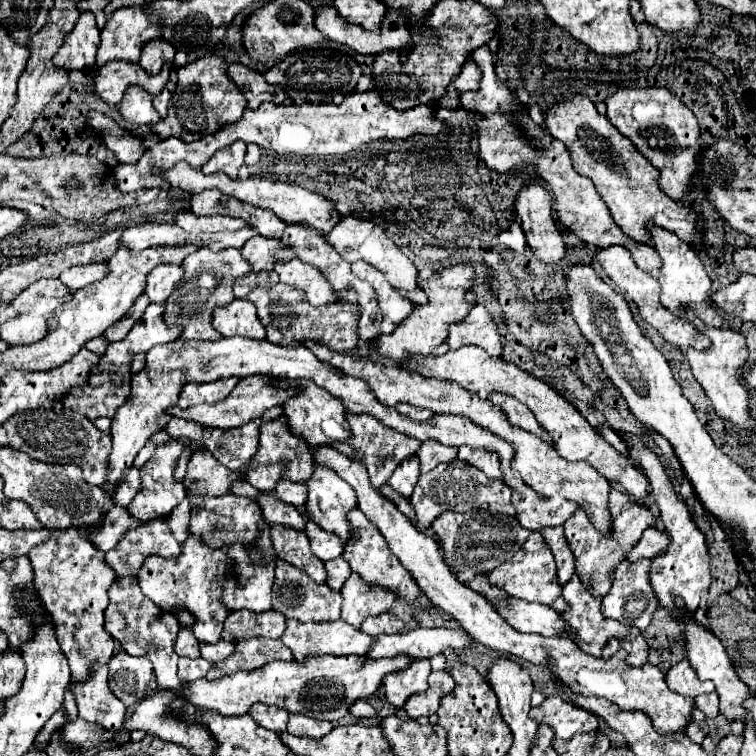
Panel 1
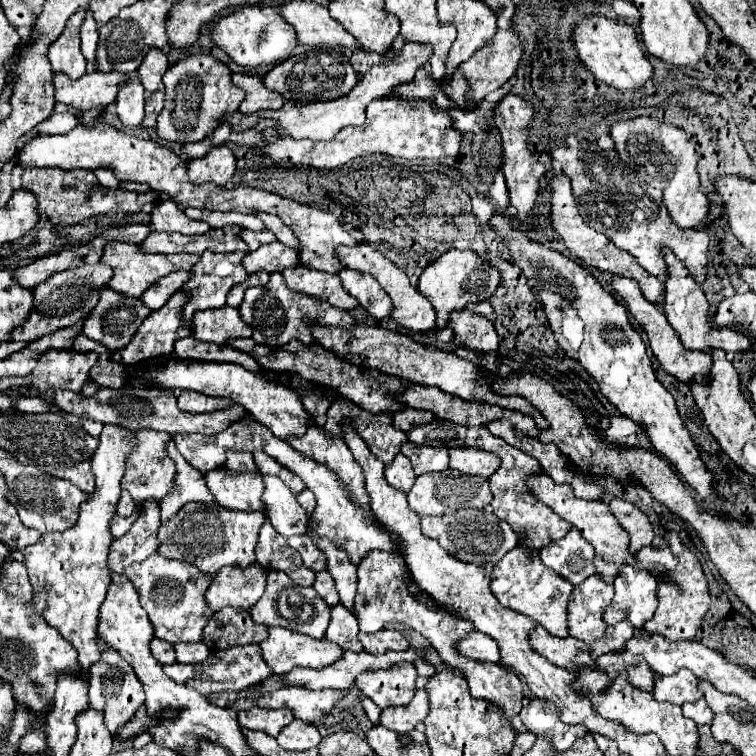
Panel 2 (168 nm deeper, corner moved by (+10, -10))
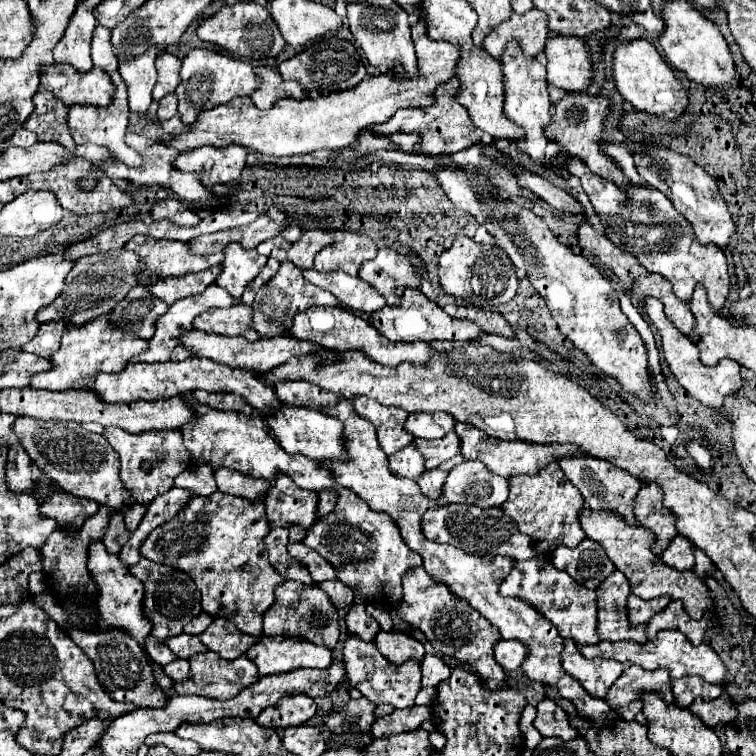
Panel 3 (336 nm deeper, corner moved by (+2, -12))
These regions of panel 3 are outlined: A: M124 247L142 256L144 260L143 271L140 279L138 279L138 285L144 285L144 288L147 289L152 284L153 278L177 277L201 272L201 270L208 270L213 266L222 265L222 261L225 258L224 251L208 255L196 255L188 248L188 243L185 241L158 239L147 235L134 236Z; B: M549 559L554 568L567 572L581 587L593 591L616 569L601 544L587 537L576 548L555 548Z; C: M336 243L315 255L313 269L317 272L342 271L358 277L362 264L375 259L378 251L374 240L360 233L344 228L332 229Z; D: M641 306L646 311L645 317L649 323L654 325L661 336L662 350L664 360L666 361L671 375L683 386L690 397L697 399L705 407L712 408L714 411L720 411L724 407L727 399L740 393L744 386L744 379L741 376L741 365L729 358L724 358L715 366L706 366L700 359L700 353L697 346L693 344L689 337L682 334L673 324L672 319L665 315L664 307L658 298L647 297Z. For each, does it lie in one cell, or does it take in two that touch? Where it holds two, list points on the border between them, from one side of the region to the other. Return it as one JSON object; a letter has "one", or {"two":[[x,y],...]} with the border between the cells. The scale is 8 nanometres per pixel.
{"A":"one","B":"one","C":"one","D":"one"}

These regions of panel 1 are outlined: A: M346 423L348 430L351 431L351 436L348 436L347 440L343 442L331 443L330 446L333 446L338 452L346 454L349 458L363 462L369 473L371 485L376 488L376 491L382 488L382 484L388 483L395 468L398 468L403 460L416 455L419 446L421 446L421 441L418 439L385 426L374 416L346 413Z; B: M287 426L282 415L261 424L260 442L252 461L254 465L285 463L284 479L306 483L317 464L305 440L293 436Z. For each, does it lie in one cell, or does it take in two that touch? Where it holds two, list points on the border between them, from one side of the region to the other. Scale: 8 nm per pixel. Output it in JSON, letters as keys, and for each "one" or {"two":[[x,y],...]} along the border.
{"A":"one","B":"one"}

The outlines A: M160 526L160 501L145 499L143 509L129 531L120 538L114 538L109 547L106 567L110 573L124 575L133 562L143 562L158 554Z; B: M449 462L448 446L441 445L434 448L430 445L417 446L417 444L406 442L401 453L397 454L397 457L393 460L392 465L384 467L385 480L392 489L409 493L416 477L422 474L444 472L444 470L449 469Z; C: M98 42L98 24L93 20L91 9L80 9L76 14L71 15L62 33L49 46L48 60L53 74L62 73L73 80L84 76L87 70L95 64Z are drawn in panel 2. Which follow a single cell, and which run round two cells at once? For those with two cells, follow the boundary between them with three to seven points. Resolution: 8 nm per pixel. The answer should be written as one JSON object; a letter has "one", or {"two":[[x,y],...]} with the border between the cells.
{"A":"one","B":{"two":[[401,453],[410,462],[416,476]]},"C":{"two":[[86,9],[79,27],[79,45],[82,55],[90,66]]}}

